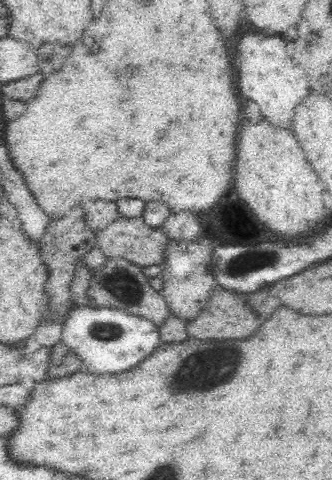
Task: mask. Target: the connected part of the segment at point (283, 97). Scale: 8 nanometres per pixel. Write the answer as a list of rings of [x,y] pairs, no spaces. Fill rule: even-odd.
[[[252,31],[239,41],[239,91],[245,99],[253,99],[261,107],[261,115],[275,127],[291,127],[293,111],[309,93],[309,81],[303,79],[303,69],[293,65],[287,55],[287,41],[281,35],[263,35]]]

